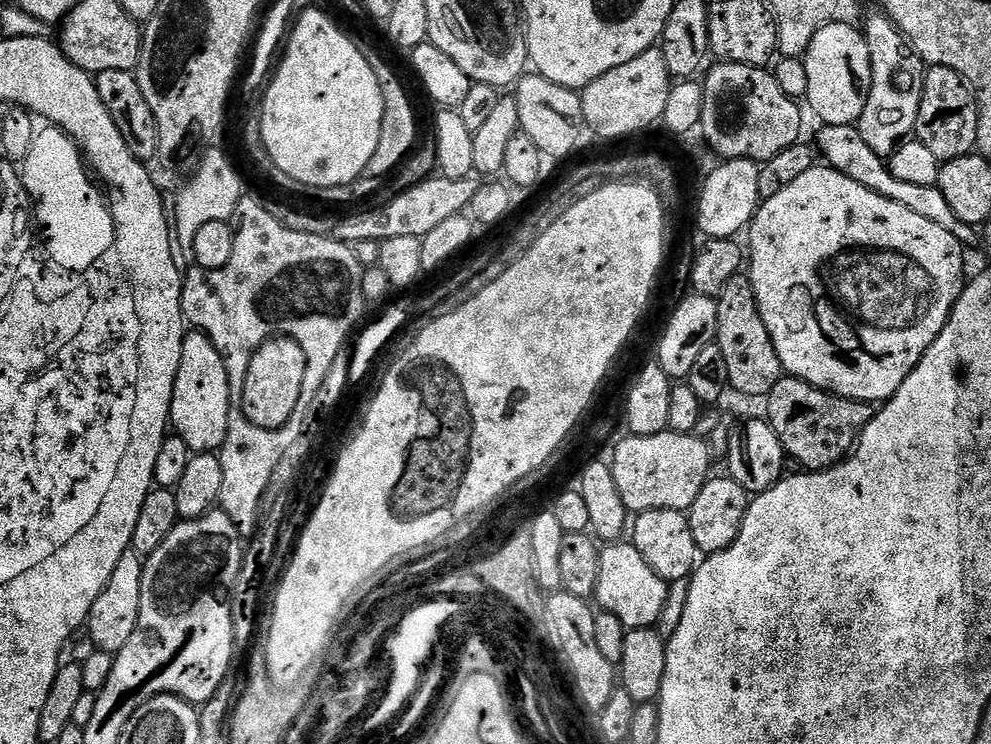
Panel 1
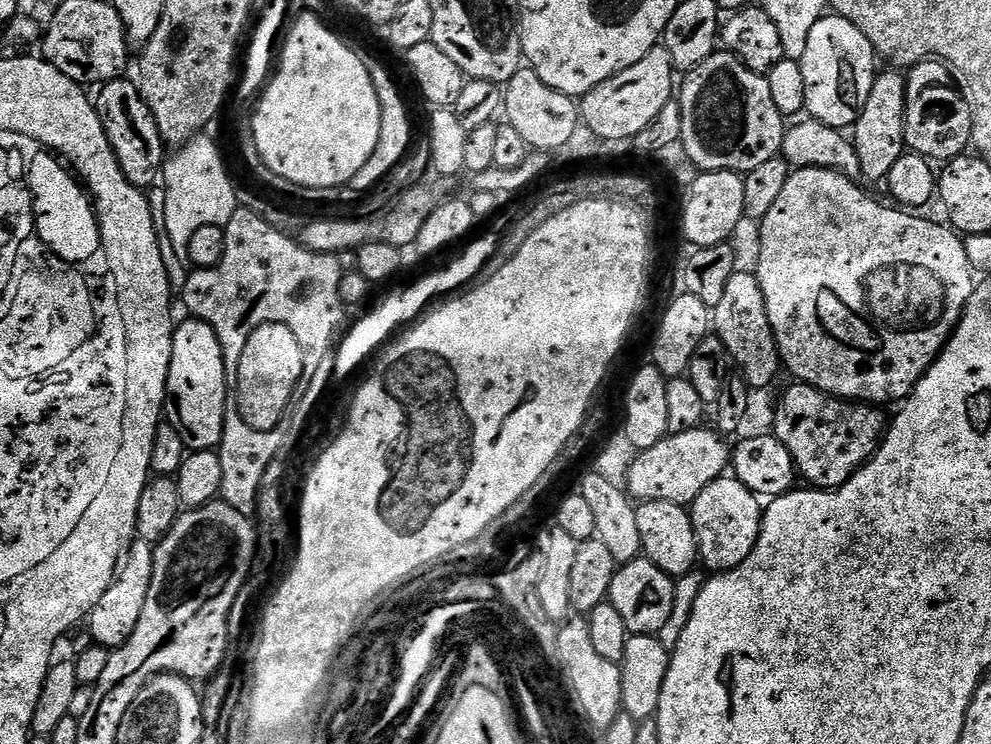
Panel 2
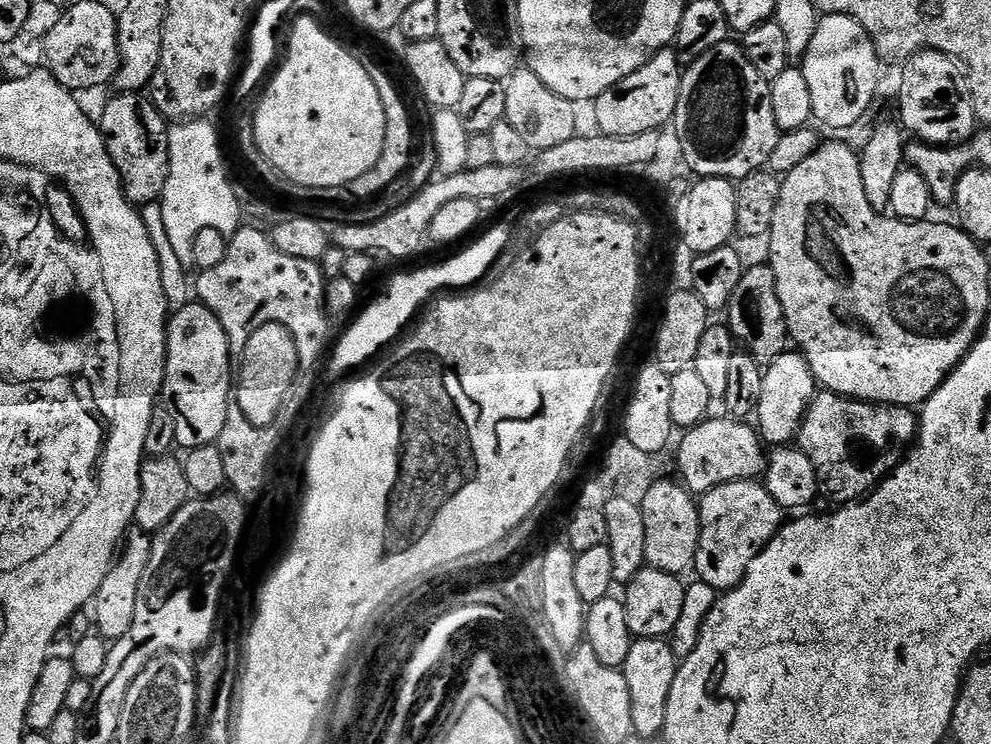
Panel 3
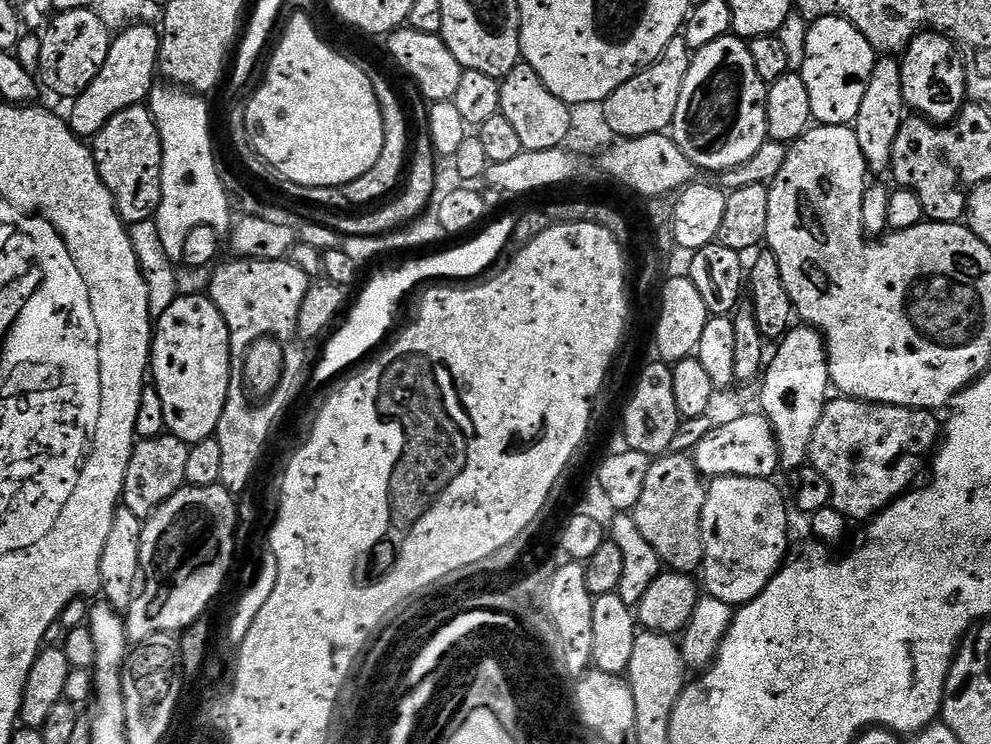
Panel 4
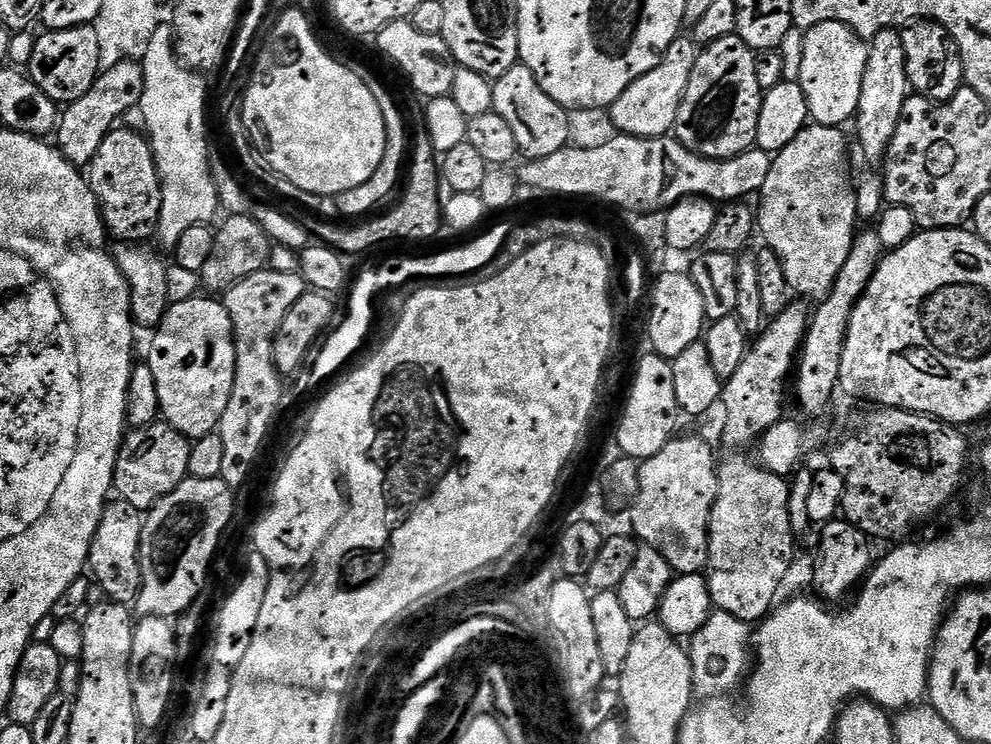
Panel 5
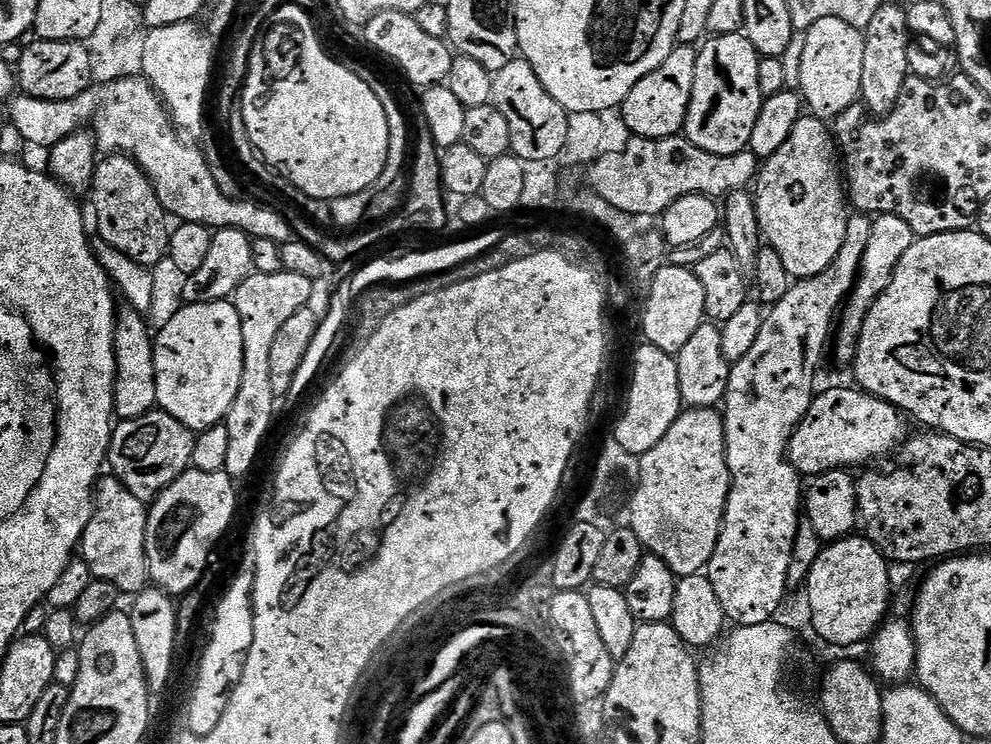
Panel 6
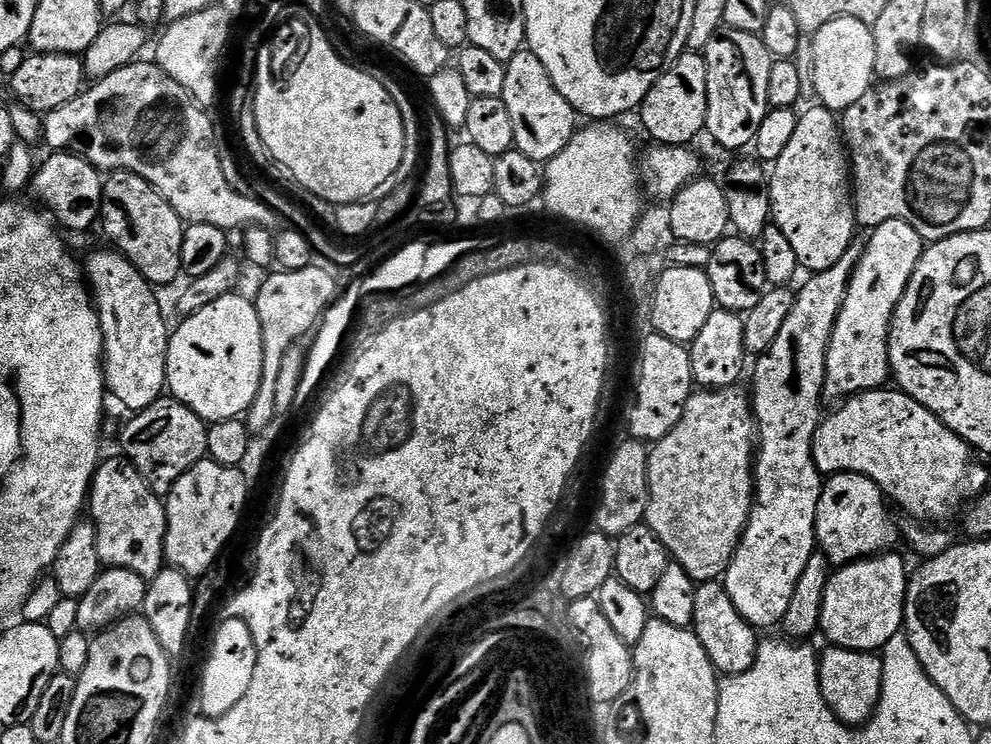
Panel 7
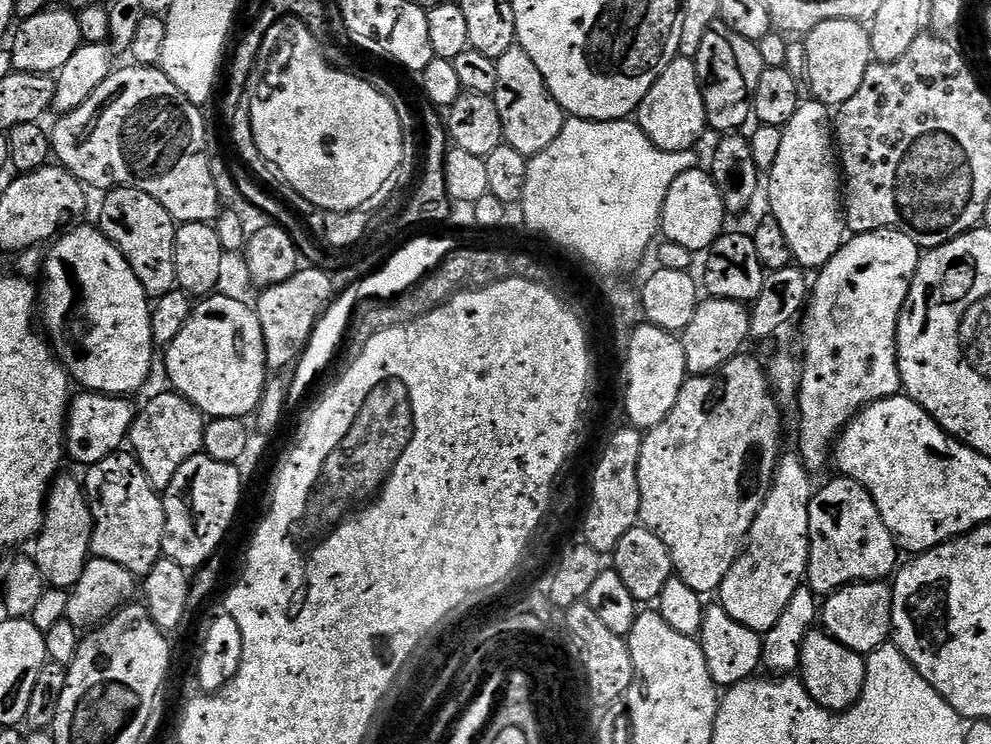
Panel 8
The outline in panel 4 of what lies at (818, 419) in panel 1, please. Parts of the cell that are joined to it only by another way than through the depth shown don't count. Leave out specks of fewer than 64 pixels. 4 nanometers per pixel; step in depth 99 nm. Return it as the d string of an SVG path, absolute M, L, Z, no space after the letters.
M836 399L840 400L827 401L810 442L808 460L830 482L832 508L848 522L867 522L917 483L920 460L916 456L931 457L937 451L942 439L942 420L927 408Z

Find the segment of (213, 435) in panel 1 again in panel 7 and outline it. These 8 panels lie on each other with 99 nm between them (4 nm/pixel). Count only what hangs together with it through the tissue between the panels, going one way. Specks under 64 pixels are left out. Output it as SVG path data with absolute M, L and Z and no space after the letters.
M231 295L202 306L193 316L185 316L172 332L168 348L162 352L162 380L168 384L168 392L175 403L183 405L201 422L209 425L221 424L224 420L235 420L252 407L256 397L258 372L252 369L252 348L248 345L248 328L244 325L244 312L232 301Z

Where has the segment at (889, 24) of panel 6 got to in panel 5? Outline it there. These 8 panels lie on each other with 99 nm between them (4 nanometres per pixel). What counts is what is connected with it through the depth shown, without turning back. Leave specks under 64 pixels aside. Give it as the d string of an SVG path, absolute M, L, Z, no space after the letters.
M884 28L868 44L866 74L862 74L862 94L858 98L854 125L860 152L868 164L883 165L894 130L898 130L898 118L902 118L902 106L910 95L906 74L906 50L902 46L900 32Z

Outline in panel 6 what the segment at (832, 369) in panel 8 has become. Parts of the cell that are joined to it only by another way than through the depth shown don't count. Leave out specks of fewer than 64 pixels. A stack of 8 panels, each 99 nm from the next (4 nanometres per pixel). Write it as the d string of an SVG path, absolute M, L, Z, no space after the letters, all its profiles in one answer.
M877 215L873 219L872 225L874 234L870 234L870 246L866 246L866 254L860 263L860 274L839 313L838 327L834 332L836 356L845 366L851 365L855 361L856 343L860 340L862 326L866 322L868 311L874 306L876 299L888 289L898 262L902 262L906 250L910 250L910 246L918 238L916 233L910 230L910 226L906 226L906 222L902 222L900 216Z

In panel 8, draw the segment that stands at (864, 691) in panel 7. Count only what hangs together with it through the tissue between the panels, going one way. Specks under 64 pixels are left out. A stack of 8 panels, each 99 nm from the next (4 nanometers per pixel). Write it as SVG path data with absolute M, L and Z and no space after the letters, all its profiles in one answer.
M824 630L808 633L800 648L798 676L814 702L830 712L846 712L858 702L866 678L866 660L863 655L840 644Z

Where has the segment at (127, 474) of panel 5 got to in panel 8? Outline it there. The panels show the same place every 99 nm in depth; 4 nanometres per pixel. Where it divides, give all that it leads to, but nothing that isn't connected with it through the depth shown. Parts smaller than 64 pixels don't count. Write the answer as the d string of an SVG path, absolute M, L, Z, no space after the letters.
M167 391L158 393L144 409L141 407L137 411L136 421L132 423L127 439L142 470L146 470L146 478L150 478L158 490L168 488L174 474L178 474L178 470L182 470L190 458L201 455L204 446L204 413L179 392Z

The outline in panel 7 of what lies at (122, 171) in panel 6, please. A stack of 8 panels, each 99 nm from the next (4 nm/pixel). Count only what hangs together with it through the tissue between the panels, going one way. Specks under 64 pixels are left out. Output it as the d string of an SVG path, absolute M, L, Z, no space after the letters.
M118 172L109 175L100 189L98 205L98 228L104 231L111 247L129 260L145 281L152 284L168 284L178 276L178 228L177 217L171 208L165 206L152 187L144 180L143 175L132 176L129 172Z

